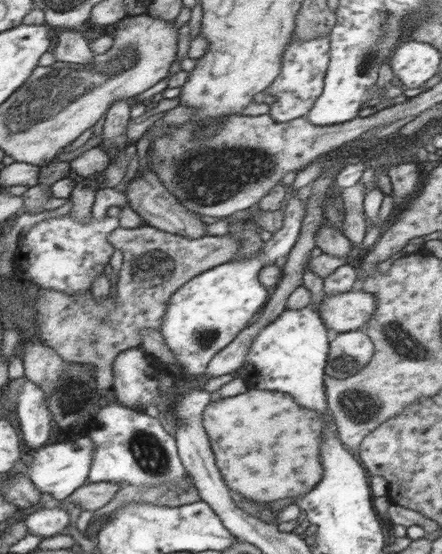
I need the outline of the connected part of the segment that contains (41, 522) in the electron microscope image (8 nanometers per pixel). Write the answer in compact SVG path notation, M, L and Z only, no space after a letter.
M55 504L29 512L24 518L27 531L42 537L54 537L69 525L68 513L64 506Z

